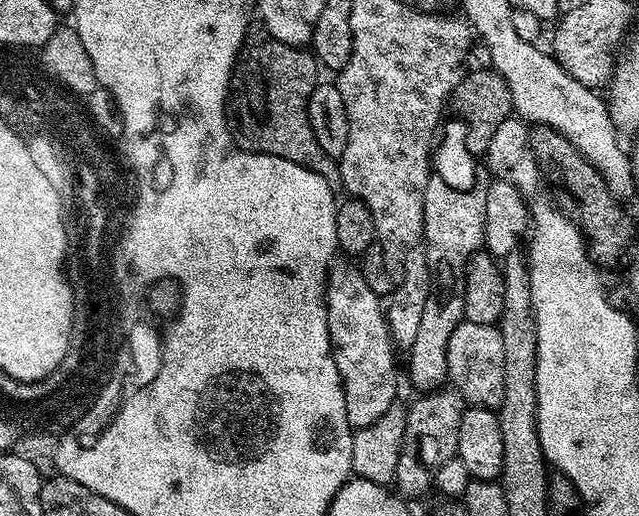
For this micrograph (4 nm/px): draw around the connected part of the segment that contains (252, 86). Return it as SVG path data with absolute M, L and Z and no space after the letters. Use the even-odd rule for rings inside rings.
M262 29L248 30L238 55L235 56L235 68L231 71L229 84L229 119L233 124L233 138L240 151L256 151L262 155L285 157L293 165L301 165L321 177L333 189L340 186L339 165L327 156L325 149L317 145L317 137L309 125L309 97L315 84L320 82L321 64L310 50L285 45Z

